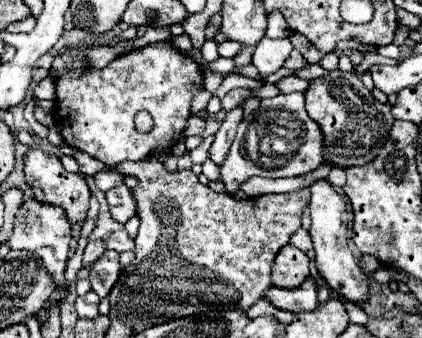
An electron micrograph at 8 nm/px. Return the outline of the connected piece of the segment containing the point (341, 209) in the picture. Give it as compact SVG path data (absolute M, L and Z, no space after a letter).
M327 180L315 182L311 188L311 240L315 246L315 266L319 276L329 284L333 292L341 298L363 306L369 300L369 278L359 270L349 246L347 246L347 204L345 200L333 190Z

